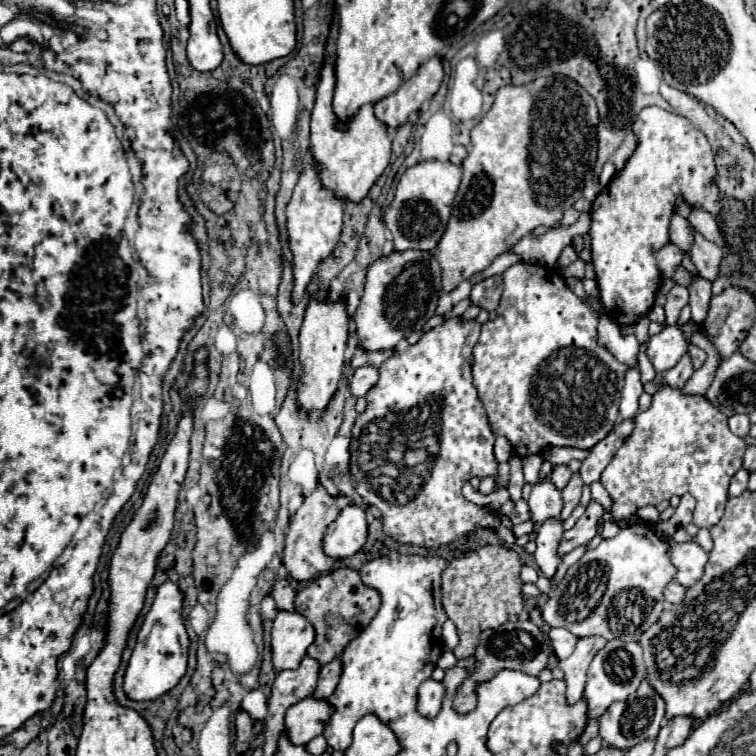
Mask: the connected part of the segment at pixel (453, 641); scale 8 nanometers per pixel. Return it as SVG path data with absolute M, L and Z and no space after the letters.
M446 620L446 624L442 626L442 644L444 644L444 650L454 650L454 646L458 644L456 626L452 620Z

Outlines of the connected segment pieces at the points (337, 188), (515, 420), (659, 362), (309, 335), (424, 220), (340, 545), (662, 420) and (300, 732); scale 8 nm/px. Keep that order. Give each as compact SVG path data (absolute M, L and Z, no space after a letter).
M330 56L322 68L316 106L312 110L310 122L310 152L316 164L316 172L322 188L330 190L338 200L360 202L366 198L372 184L382 176L390 164L390 134L388 128L376 120L374 106L366 104L354 116L354 120L340 124L332 110L332 92L334 92L334 58Z
M518 262L510 266L508 270L502 272L504 278L504 292L500 298L500 306L496 310L496 318L488 320L482 324L482 332L478 338L478 344L472 350L472 384L478 390L478 398L482 400L486 414L488 414L488 424L496 436L508 438L514 456L518 458L528 458L532 454L542 454L548 448L554 446L570 446L570 448L586 448L590 450L594 444L598 444L614 424L608 422L608 418L618 416L618 404L620 404L620 390L624 384L624 372L626 364L620 364L606 348L598 346L596 342L596 326L598 326L598 312L592 312L566 284L564 278L560 278L552 268L546 266L536 266L536 264L526 264Z
M664 326L664 330L650 338L646 344L646 356L656 372L666 372L686 354L688 340L678 326Z
M342 300L338 302L310 302L306 308L304 324L300 330L300 364L302 364L302 376L296 390L296 402L300 408L308 410L310 414L316 410L324 410L330 402L332 394L336 392L336 386L342 378L344 370L344 350L348 340L348 314L346 304Z
M428 160L406 168L396 186L396 196L384 214L384 224L392 234L396 250L432 250L438 244L446 230L460 180L462 168L452 162Z
M346 506L326 530L322 550L334 560L350 558L364 546L366 534L368 524L364 510L358 506Z
M662 386L648 410L634 416L634 432L614 454L602 472L602 486L612 498L614 520L630 518L642 506L656 506L672 496L690 492L696 498L694 524L712 528L724 512L730 478L742 468L746 442L728 428L728 416L716 410L704 396L686 396L680 388Z
M306 698L290 706L284 716L284 730L290 736L290 744L304 746L314 736L324 732L324 724L330 718L330 704L326 700Z

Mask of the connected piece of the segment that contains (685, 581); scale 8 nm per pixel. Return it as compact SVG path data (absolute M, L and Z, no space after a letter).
M670 542L670 560L676 566L676 580L682 586L692 586L704 572L708 552L696 542Z

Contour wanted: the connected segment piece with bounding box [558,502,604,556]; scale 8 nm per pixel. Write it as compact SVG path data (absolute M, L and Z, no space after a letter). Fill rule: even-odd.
M590 502L584 516L570 530L564 532L558 546L558 556L564 556L574 548L588 544L598 534L598 520L602 518L602 514L604 514L604 508L596 502Z

